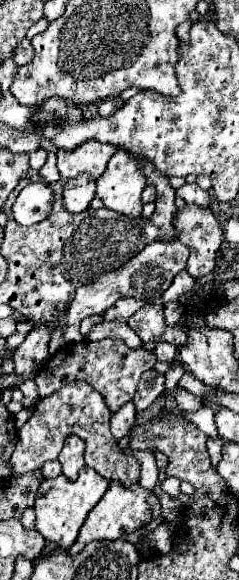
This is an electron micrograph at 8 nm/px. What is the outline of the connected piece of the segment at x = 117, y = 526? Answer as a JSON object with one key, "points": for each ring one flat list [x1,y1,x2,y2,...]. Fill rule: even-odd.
{"points":[[114,481,114,483,110,483,108,493,100,499,100,505,96,505,96,509,92,509,92,513,88,515,88,521,84,521,84,529,80,529,80,537,76,539,76,545,72,545,68,549,68,555,80,553,84,549,84,545,90,541,124,539,130,543,138,543,138,539,142,535,154,531,160,523,162,523,160,501,152,491,142,489,140,485,134,485,132,489,124,489,124,487,116,485,116,481]]}

